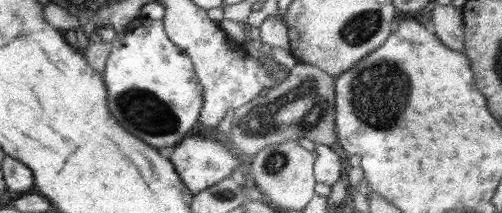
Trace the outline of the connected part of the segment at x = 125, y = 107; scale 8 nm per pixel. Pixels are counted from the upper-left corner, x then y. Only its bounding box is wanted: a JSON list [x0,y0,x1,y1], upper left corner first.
[102,18,204,148]

